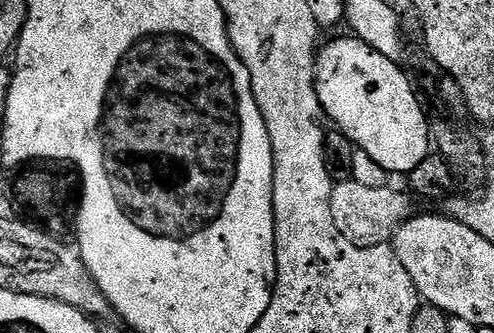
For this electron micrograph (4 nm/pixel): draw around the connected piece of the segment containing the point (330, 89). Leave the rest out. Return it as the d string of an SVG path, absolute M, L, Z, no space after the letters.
M346 34L340 40L331 40L327 45L318 49L315 57L315 89L317 90L317 98L321 102L326 119L332 120L334 127L340 132L344 132L355 144L356 149L365 154L369 154L369 158L373 158L373 162L377 162L377 166L381 166L388 174L406 174L411 172L417 166L421 166L421 162L429 155L433 148L433 140L429 135L429 119L423 113L423 108L419 105L419 96L415 93L415 88L411 85L411 80L402 71L400 65L395 64L389 58L385 58L385 54L377 54L377 50L373 50L373 46L369 46L365 42L361 42L353 34Z

